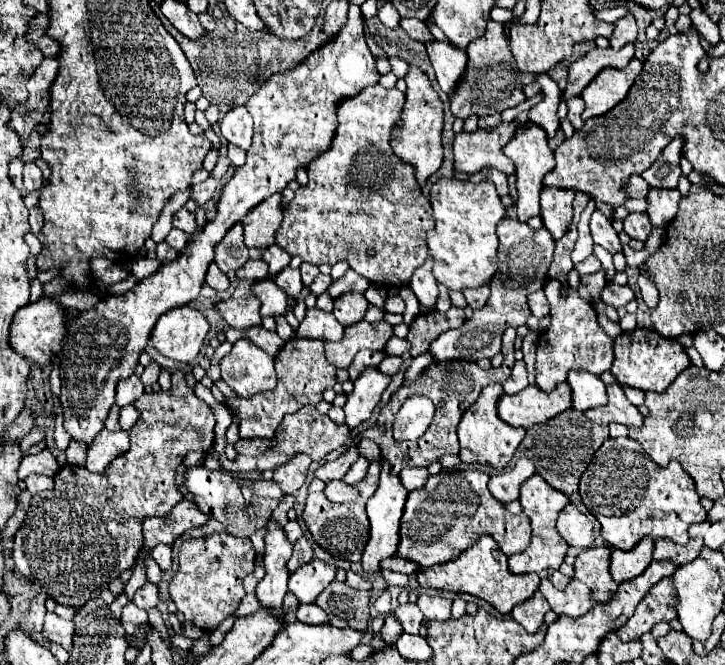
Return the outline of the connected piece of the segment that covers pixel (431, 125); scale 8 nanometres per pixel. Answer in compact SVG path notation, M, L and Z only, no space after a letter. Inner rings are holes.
M409 65L409 73L405 75L407 83L407 101L401 117L401 129L397 133L397 141L393 145L395 155L399 155L405 163L413 165L417 171L417 181L423 187L427 177L433 175L443 161L443 147L441 147L441 131L443 131L443 103L437 91L431 87L429 77L417 67Z

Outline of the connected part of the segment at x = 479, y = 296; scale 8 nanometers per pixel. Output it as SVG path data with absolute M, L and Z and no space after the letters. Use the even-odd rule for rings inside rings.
M481 285L479 289L465 289L463 295L465 295L471 309L479 309L485 305L485 301L489 297L489 285Z

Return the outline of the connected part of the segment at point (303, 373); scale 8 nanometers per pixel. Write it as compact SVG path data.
M293 337L283 345L279 355L275 357L275 371L277 371L277 387L273 391L259 393L249 399L225 399L227 407L233 415L239 417L239 435L241 439L255 439L255 437L273 437L279 421L285 415L299 411L303 405L317 405L323 397L323 391L335 385L335 367L329 365L325 359L325 343L315 339L299 339Z

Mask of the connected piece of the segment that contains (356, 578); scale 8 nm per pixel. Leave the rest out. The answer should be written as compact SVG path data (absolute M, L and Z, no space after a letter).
M347 571L347 581L345 583L355 587L355 589L371 589L371 583L365 577L361 577L361 575L353 573L353 571Z

